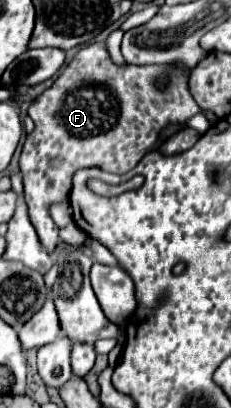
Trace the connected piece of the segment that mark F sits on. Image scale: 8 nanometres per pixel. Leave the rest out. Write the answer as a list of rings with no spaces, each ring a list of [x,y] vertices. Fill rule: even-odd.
[[[91,43],[73,57],[73,61],[63,69],[63,73],[49,89],[33,99],[29,107],[29,117],[35,121],[35,129],[25,137],[19,169],[23,175],[23,195],[29,207],[31,223],[49,253],[53,253],[59,243],[59,229],[51,219],[49,207],[69,197],[71,175],[79,167],[97,165],[105,171],[127,173],[143,159],[145,153],[159,149],[159,145],[165,143],[165,139],[161,137],[165,127],[185,125],[193,115],[201,113],[201,107],[195,103],[189,91],[189,77],[191,71],[183,71],[173,65],[117,65],[113,63],[105,43]],[[161,79],[165,79],[163,87],[157,85],[157,81]]]

